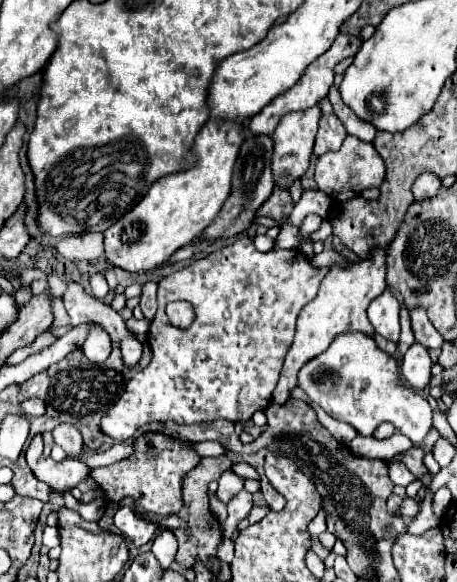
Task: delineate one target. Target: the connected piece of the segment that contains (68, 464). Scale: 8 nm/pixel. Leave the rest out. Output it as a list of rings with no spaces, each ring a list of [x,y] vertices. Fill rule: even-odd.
[[[36,435],[25,453],[27,465],[33,475],[47,483],[53,491],[65,491],[71,487],[77,487],[81,481],[89,477],[89,467],[81,461],[65,459],[65,461],[53,461],[51,457],[45,457],[41,446],[44,446],[42,435]]]

